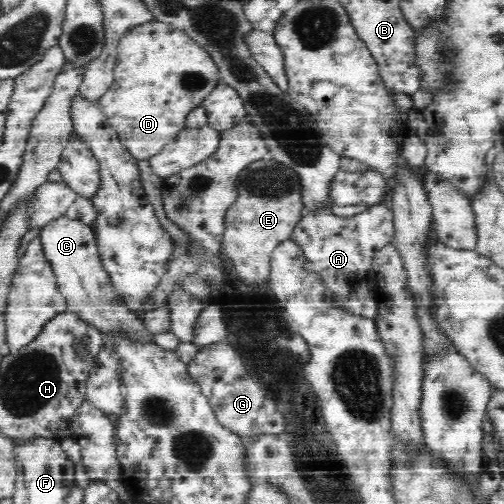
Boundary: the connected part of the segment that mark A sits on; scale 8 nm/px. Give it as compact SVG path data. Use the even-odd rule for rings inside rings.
M388 201L373 204L353 217L330 213L305 214L291 238L303 245L310 262L310 271L322 275L324 283L336 295L337 304L356 314L376 319L379 310L373 290L368 284L371 265L377 252L394 236L394 213Z

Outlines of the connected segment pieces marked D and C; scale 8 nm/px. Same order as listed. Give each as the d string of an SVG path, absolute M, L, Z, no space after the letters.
M152 20L131 27L119 38L114 84L99 100L122 144L137 160L158 154L187 126L186 119L218 83L219 68L184 31Z
M66 216L46 222L39 234L43 254L56 277L58 291L67 303L67 310L78 319L98 330L104 338L120 338L142 345L156 345L155 335L146 329L141 315L126 306L122 296L115 291L110 276L99 258L98 245L91 225Z

